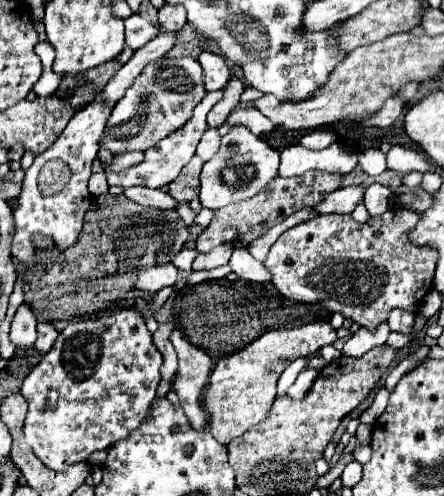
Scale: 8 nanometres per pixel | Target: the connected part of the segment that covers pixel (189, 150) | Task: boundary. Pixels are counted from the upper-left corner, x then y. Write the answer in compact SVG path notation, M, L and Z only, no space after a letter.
M223 90L207 92L202 101L195 107L193 117L189 119L189 123L185 123L181 129L173 131L171 135L163 137L155 147L145 151L145 157L141 163L137 163L137 167L129 167L121 173L107 173L107 181L109 185L119 185L119 187L131 187L131 185L145 185L145 187L155 187L161 189L165 185L169 185L173 179L177 179L177 175L181 173L181 169L189 163L189 159L195 155L195 147L201 139L201 135L207 129L207 117L199 119L199 113L205 115L212 107L223 98Z

